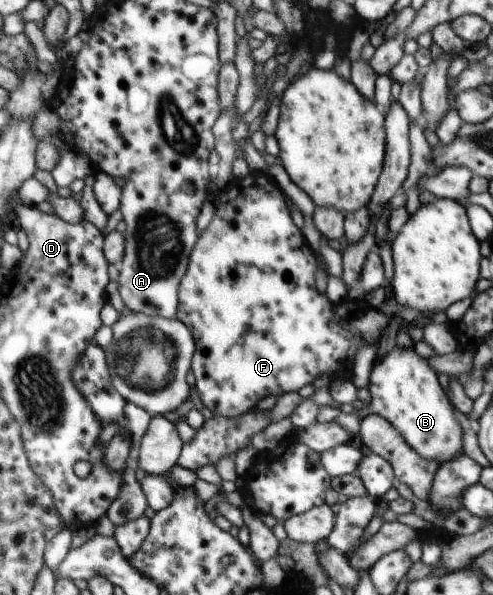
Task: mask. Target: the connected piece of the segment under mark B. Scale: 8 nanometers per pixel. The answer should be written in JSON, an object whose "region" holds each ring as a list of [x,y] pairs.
{"region":[[[396,344],[382,359],[376,359],[367,390],[372,400],[368,406],[361,405],[360,410],[357,407],[361,419],[371,413],[385,418],[417,454],[437,460],[439,464],[463,454],[463,432],[453,418],[455,409],[439,384],[438,374],[413,347],[397,347]]]}

